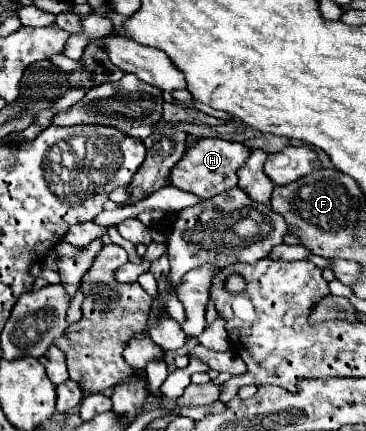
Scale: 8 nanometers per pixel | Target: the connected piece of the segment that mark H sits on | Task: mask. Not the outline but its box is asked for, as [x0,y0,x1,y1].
[170,138,250,200]

